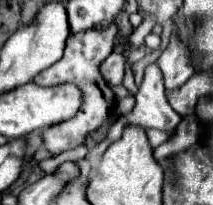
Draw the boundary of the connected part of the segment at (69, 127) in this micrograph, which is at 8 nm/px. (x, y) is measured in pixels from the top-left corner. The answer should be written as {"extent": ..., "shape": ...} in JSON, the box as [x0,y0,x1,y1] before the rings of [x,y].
{"extent":[35,24,117,156],"shape":[[[109,24],[107,28],[89,28],[89,30],[77,32],[75,36],[69,36],[63,58],[51,64],[47,70],[39,72],[39,76],[35,76],[35,84],[39,86],[59,86],[63,82],[69,82],[83,92],[83,104],[79,112],[71,120],[53,124],[43,132],[43,146],[51,156],[59,156],[61,152],[81,146],[87,132],[101,126],[101,122],[109,116],[109,110],[115,104],[115,94],[111,92],[111,88],[107,86],[107,82],[103,80],[97,68],[99,68],[99,62],[111,54],[115,46],[115,36],[117,36],[117,24]]]}

